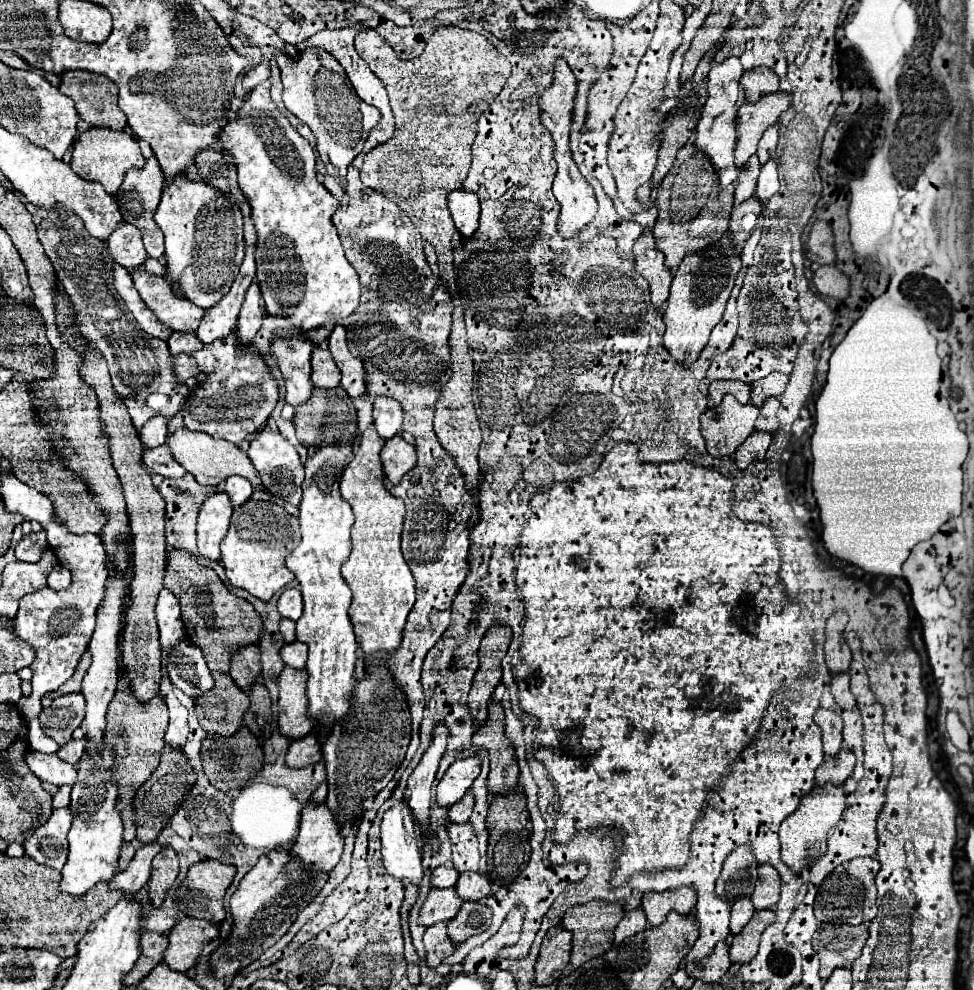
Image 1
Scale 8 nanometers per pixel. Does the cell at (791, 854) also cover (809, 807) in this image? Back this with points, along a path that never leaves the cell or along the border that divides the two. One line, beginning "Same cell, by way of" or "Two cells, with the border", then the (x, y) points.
Same cell, by way of (806, 831)

